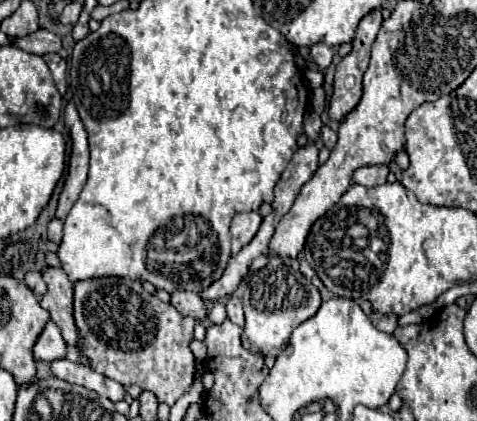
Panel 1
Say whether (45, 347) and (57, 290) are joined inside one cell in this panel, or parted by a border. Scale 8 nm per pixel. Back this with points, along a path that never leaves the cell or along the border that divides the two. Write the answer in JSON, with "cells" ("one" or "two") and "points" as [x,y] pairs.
{"cells":"two","points":[[51,320],[54,321],[54,323],[60,328],[62,337],[64,338],[64,341],[66,341],[67,345]]}

